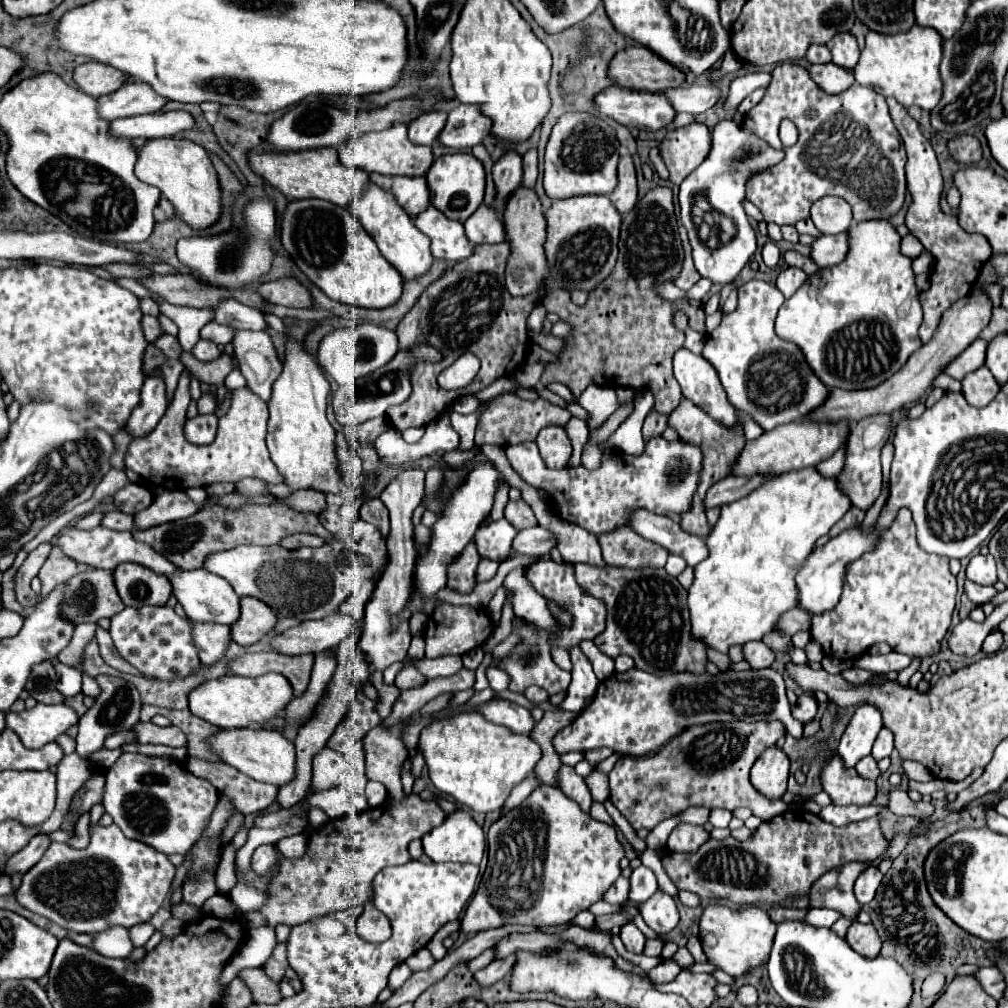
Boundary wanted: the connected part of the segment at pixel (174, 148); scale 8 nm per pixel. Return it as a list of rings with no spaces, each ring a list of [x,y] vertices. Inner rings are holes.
[[[180,137],[148,139],[146,145],[138,151],[136,175],[140,177],[140,181],[158,187],[162,195],[174,205],[176,213],[194,229],[210,227],[218,219],[220,189],[218,189],[216,171],[204,147]]]

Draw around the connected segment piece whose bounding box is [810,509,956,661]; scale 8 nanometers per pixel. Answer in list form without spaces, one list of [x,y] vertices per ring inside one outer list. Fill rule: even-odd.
[[[900,509],[890,529],[884,529],[878,535],[878,545],[858,557],[858,561],[850,561],[846,565],[846,585],[842,589],[842,597],[838,605],[828,611],[828,615],[812,617],[810,635],[816,639],[826,657],[838,661],[852,661],[876,643],[888,643],[894,651],[904,655],[928,657],[936,655],[940,649],[940,641],[950,629],[950,619],[956,603],[956,577],[950,573],[948,557],[928,555],[920,549],[916,541],[916,527],[908,509]]]

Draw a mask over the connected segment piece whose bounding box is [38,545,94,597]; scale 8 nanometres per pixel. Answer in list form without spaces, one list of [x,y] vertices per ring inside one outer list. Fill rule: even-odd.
[[[54,545],[50,557],[46,559],[46,563],[42,565],[42,569],[40,569],[40,573],[38,573],[38,577],[40,577],[40,581],[42,581],[40,597],[46,595],[46,593],[50,593],[58,583],[68,581],[68,579],[74,577],[76,573],[90,571],[90,569],[94,569],[94,567],[66,559],[66,555],[62,555],[62,551],[58,549],[58,545]]]

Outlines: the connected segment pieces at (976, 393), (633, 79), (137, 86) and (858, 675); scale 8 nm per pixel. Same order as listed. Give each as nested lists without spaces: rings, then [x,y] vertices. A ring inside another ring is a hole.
[[[984,365],[962,379],[962,393],[974,407],[986,407],[1000,389],[1002,387],[998,387],[998,381],[994,381],[994,375]]]
[[[628,47],[610,63],[610,77],[626,89],[638,91],[664,91],[670,87],[680,87],[686,81],[686,75],[676,65],[662,61],[648,47]]]
[[[128,81],[118,91],[98,97],[98,117],[112,121],[118,117],[154,113],[160,111],[166,101],[164,97],[158,99],[158,93],[154,93],[148,83]]]
[[[844,669],[842,673],[840,673],[848,683],[852,683],[852,685],[862,685],[862,683],[866,683],[868,679],[872,679],[872,675],[874,673],[870,673],[870,671],[864,671],[864,669]]]

